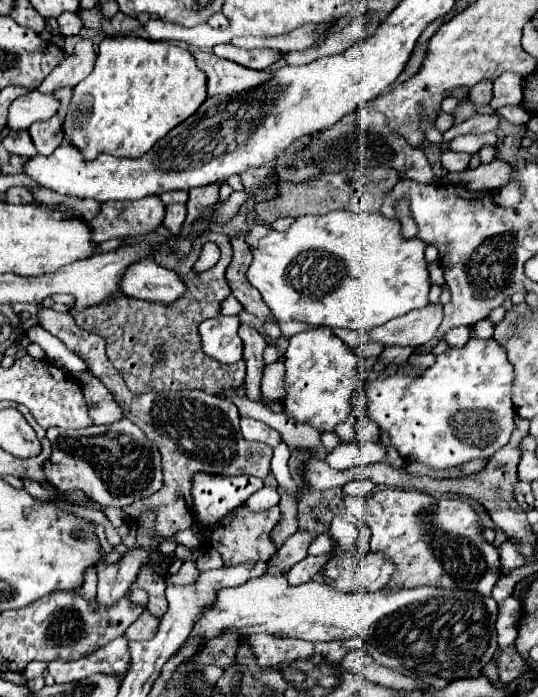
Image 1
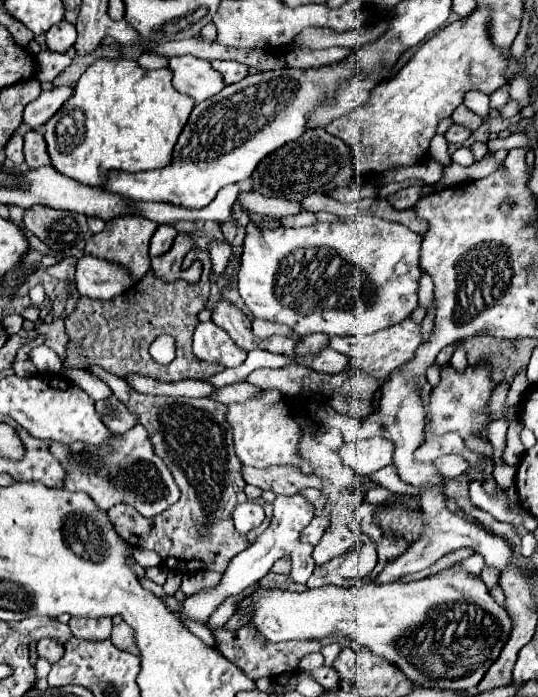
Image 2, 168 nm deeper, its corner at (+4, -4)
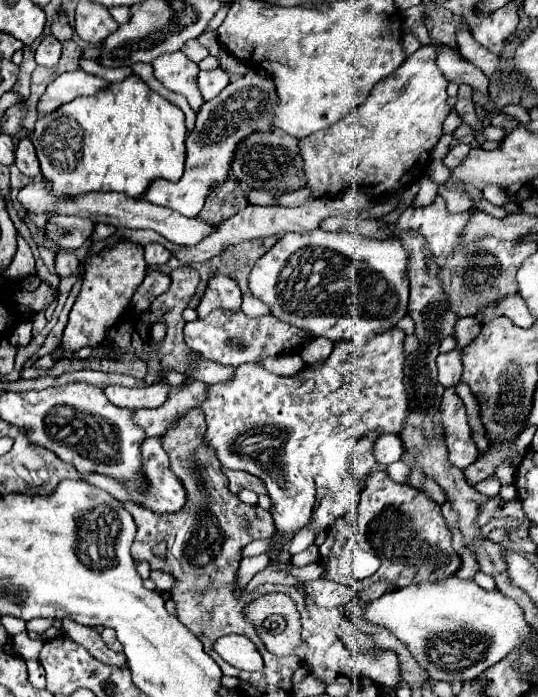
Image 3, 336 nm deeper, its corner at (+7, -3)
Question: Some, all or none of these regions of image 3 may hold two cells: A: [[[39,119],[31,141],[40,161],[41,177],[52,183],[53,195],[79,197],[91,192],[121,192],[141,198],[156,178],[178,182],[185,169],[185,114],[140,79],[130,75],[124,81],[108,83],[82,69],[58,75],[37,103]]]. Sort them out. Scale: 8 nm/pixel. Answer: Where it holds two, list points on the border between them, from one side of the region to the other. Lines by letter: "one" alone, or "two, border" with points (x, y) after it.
A: two, border (109, 84), (92, 95), (77, 95), (72, 100), (64, 102), (39, 118)

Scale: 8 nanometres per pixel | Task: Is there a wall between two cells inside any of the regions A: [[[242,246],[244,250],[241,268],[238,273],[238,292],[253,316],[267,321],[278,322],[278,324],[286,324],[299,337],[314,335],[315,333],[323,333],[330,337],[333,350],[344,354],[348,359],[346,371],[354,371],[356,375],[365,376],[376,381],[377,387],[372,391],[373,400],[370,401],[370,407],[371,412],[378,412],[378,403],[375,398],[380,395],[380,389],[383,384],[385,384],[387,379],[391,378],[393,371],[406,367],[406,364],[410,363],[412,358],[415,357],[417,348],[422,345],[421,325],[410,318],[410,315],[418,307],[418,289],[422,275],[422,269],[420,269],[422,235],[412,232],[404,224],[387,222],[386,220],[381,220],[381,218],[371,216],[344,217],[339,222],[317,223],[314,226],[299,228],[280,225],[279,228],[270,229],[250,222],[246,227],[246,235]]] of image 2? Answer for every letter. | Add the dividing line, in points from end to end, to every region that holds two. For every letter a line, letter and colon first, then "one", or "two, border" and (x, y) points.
A: two, border (409, 317), (373, 333), (334, 335), (331, 338)

